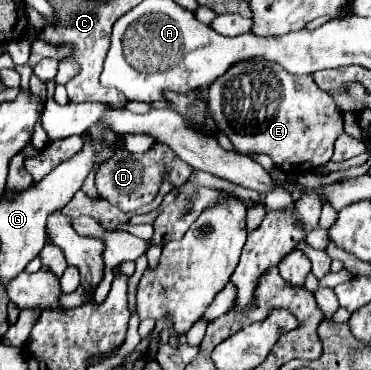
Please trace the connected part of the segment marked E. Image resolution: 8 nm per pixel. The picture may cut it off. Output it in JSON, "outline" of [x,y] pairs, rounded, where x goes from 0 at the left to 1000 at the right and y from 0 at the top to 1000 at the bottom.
{"outline":[[[652,159],[631,170],[571,235],[561,241],[561,284],[588,332],[588,349],[631,386],[642,414],[712,414],[739,430],[739,441],[782,473],[825,468],[889,435],[900,381],[927,359],[922,305],[884,251],[857,241],[836,203],[776,203],[749,170],[717,170],[717,159]]]}

